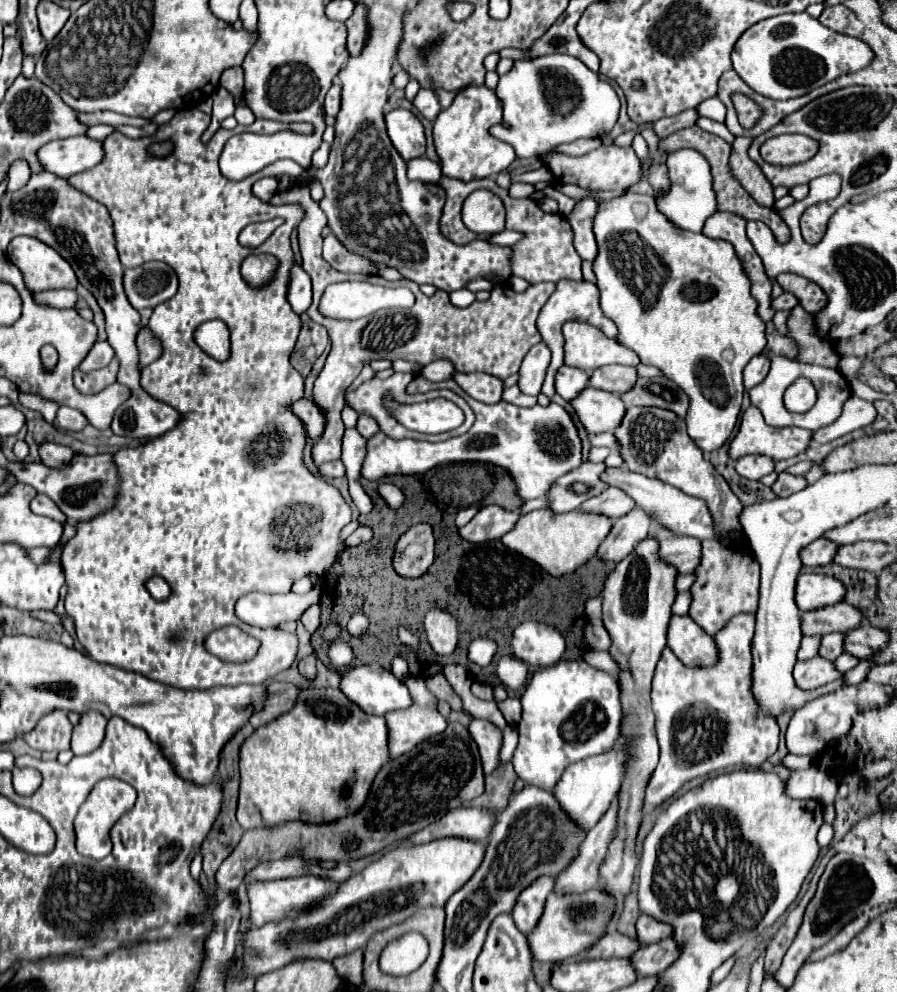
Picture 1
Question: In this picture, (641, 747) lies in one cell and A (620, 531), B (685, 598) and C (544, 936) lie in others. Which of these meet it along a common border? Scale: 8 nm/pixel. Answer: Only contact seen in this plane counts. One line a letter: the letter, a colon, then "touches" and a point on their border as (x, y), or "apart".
A: touches (633, 549)
B: touches (673, 603)
C: touches (611, 893)

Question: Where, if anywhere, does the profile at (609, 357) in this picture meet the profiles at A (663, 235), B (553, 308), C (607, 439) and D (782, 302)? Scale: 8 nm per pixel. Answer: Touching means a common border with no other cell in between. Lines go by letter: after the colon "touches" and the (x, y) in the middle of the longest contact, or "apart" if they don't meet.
A: touches (631, 350)
B: touches (585, 322)
C: apart
D: apart

